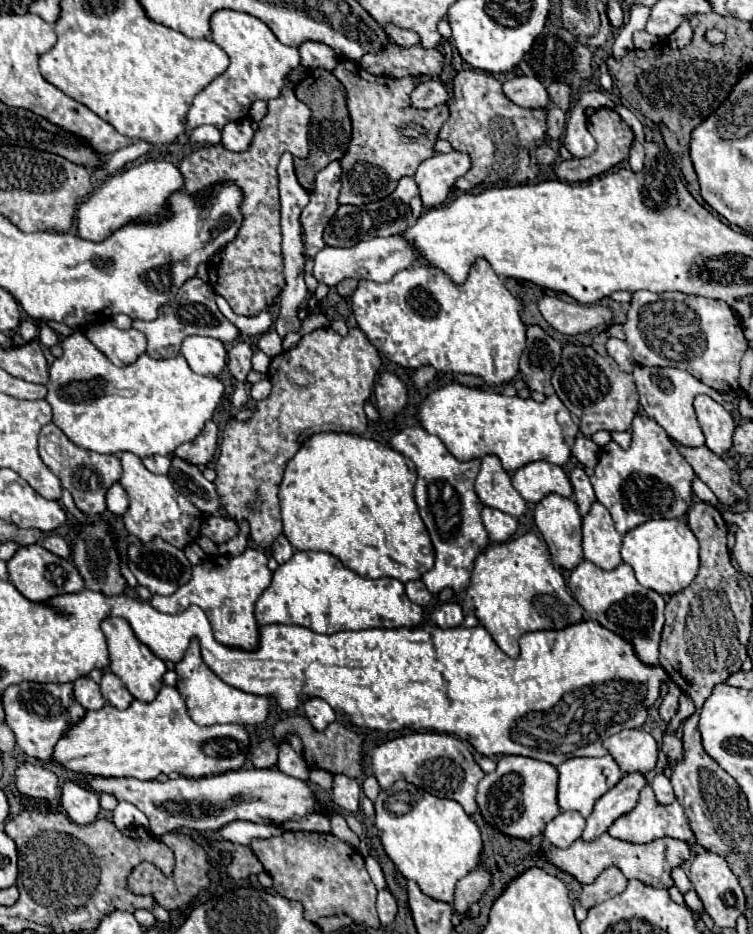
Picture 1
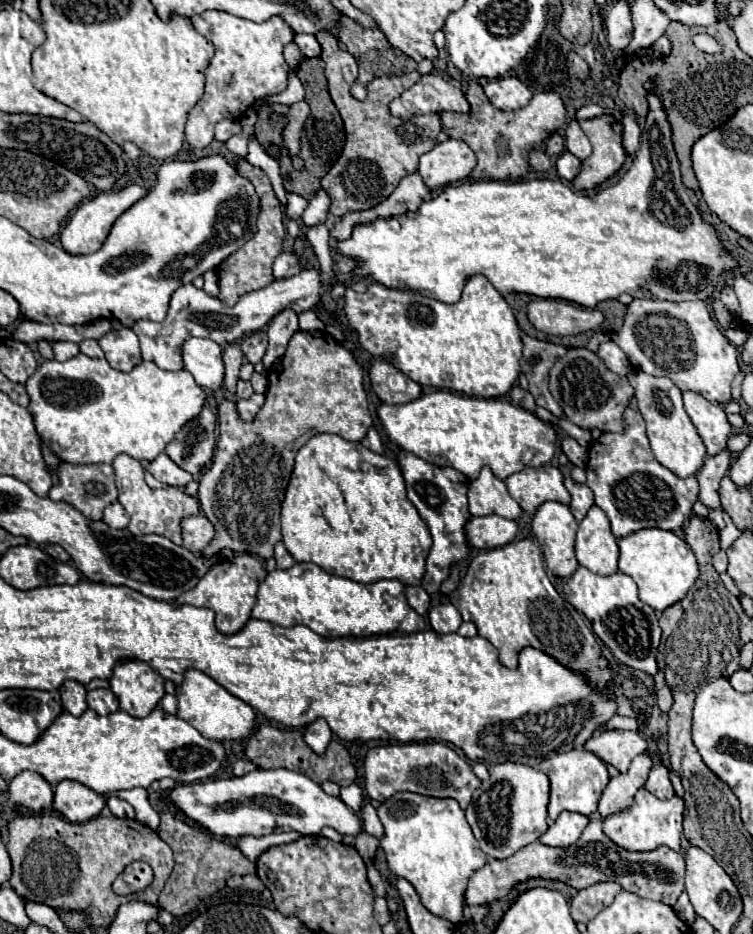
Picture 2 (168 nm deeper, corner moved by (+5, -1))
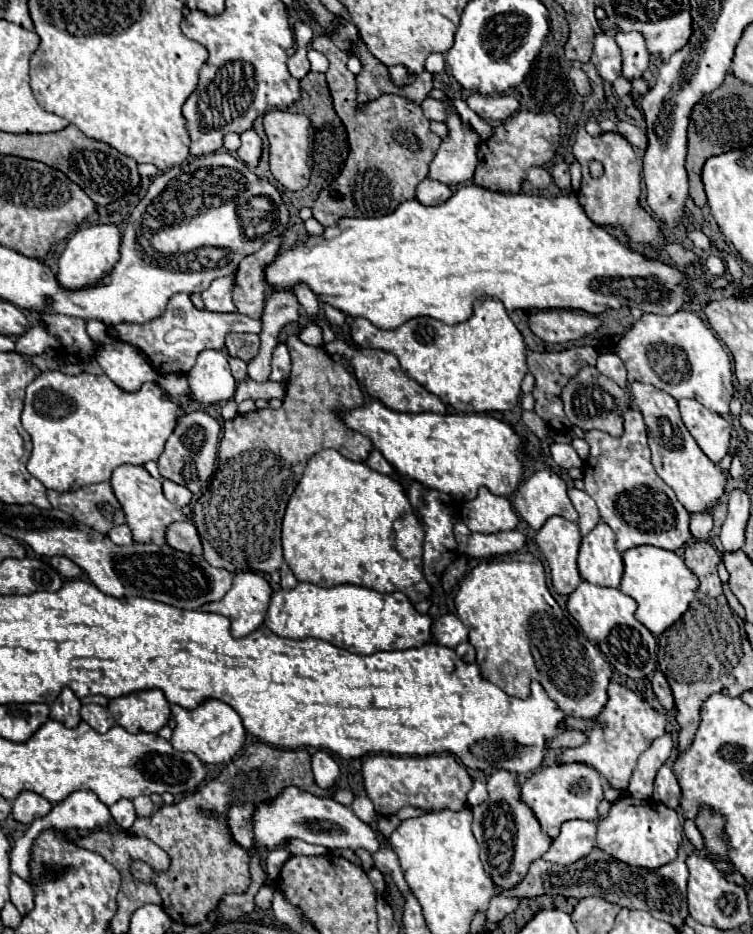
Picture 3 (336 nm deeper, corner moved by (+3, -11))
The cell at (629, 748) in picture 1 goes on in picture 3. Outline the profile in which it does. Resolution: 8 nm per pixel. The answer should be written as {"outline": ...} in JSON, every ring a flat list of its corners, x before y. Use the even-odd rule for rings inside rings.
{"outline":[[611,683,609,685,609,703,599,715,599,719,605,723,603,727,587,731,589,741,575,749,565,749,561,763,585,763,595,767,611,787,625,789,629,785,631,773,637,765,639,755,653,743,655,737,665,733,665,715,657,713,647,701,643,701,637,693,631,689]]}

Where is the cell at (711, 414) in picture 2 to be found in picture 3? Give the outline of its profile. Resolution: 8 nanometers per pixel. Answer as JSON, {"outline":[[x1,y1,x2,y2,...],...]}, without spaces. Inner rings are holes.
{"outline":[[681,399,679,411,685,427,695,437,701,451,713,461,719,463,729,451,731,425,717,413,711,413,695,399]]}

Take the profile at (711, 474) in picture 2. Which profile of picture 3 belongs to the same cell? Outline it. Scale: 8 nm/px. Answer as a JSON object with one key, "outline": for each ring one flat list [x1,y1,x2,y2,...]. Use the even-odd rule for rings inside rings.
{"outline":[[703,511,691,515,691,535,695,539,707,539,713,529,713,511]]}

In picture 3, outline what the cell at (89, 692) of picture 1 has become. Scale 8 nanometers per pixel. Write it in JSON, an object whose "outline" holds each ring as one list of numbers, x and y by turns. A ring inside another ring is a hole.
{"outline":[[65,687,59,693,57,701,51,705,49,717,61,721,65,727,77,727,81,723,79,709,81,709,81,701,77,699,77,695,69,687]]}

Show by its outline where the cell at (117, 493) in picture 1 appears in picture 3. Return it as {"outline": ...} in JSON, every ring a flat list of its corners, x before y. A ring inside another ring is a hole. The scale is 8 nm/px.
{"outline":[[127,525,113,527,107,535,109,535,109,539,111,539,115,545,129,545,129,543,133,543,133,539,131,539,131,529,129,529]]}

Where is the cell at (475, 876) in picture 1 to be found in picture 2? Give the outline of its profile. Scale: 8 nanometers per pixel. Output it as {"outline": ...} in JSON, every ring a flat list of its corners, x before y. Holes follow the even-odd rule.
{"outline":[[597,811,593,815,589,815,587,829,579,837,579,841,567,849,555,849,555,847,535,841,535,843,527,845,525,849,517,851,509,859,501,859,501,861,489,859,485,863,485,867,479,869,477,873,473,873,473,877,469,879,469,887,465,891,467,905,493,903,495,899,505,897,511,891,511,887,515,887,517,883,541,877,541,879,563,881,575,889,585,889,585,887,591,887,599,881,617,881,629,893,647,897,651,901,661,901,661,903,673,907,685,889,685,859,683,859,683,855,669,849,669,847,661,847,661,849,645,851,645,853,625,851,625,849,617,847,603,833,601,823,603,823,603,817]]}

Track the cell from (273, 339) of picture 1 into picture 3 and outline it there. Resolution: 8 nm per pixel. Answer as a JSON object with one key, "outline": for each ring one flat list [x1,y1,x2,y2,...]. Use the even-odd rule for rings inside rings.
{"outline":[[229,333,227,335,227,351,231,357,239,357,245,363,255,359,259,355,261,339,259,335,249,335,249,333]]}

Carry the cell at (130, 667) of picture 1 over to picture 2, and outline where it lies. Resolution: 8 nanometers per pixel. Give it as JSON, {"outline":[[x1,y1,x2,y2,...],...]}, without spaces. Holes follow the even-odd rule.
{"outline":[[125,661,125,663,117,663,113,669,113,677,111,677,111,691,119,701,119,709,129,713,131,717,147,717,163,699,165,695,165,681,163,677,153,671,149,665,145,665,143,661]]}

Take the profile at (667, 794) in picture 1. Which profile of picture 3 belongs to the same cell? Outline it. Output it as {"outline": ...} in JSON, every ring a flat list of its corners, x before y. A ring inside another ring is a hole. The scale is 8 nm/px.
{"outline":[[663,765,657,773,657,779,655,779,655,799,667,807,673,807,677,809,679,807,679,799,681,799,681,787,679,787,679,781,677,777,673,775,673,771]]}

